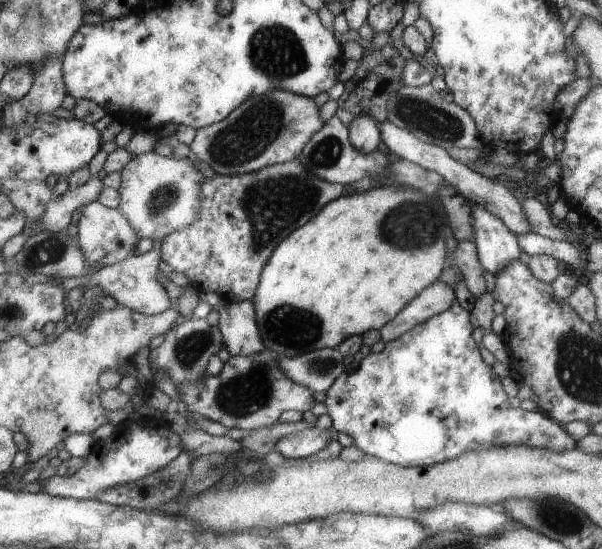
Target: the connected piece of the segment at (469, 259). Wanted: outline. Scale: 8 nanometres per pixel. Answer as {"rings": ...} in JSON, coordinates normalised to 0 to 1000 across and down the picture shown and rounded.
{"rings":[[[787,439],[762,441],[754,464],[751,468],[746,466],[744,479],[746,483],[751,479],[751,483],[757,483],[762,488],[777,526],[791,543],[811,532],[807,510],[804,510],[806,486],[797,479]]]}

